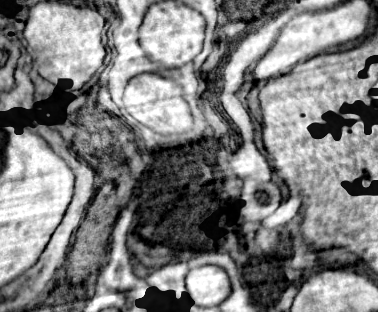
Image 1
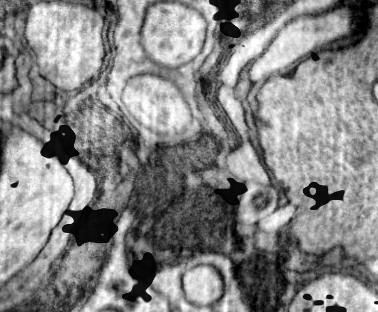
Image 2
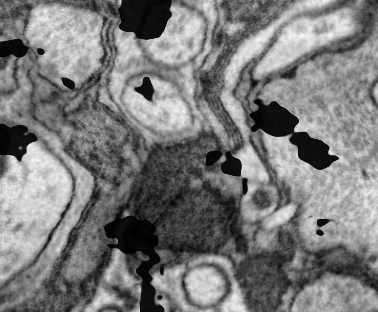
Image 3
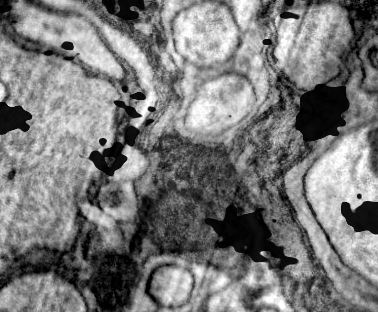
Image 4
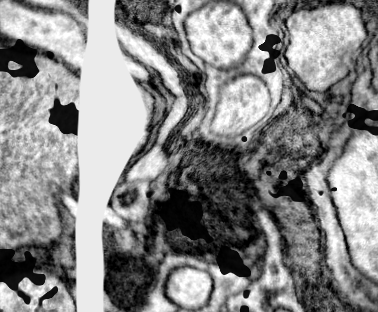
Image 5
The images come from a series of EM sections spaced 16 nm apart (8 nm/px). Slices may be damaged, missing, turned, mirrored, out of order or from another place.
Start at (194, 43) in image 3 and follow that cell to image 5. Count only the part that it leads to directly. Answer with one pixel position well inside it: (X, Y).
(219, 36)

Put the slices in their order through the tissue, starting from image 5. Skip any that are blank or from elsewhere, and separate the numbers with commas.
5, 1, 4, 3, 2

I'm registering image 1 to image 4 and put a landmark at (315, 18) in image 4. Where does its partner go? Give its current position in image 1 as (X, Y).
(62, 18)

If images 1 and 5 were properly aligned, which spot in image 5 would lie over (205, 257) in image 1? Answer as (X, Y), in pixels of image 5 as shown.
(189, 258)

